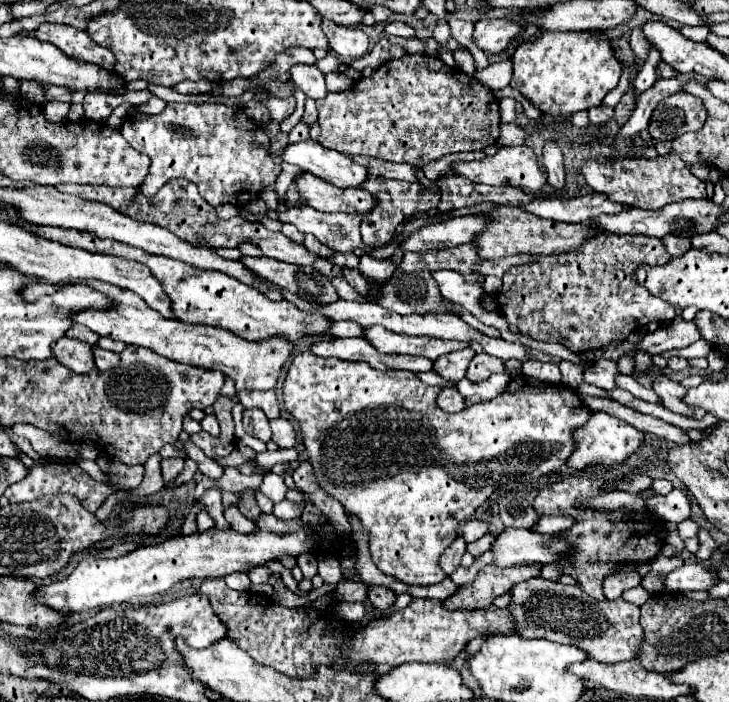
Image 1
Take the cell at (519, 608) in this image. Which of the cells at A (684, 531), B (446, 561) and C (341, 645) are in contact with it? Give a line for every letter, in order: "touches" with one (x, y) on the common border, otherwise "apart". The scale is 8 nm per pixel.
A: apart
B: apart
C: touches (512, 619)

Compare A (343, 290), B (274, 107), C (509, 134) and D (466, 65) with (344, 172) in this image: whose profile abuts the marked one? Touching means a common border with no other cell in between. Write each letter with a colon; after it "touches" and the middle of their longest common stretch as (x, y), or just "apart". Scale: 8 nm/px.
A: apart
B: apart
C: apart
D: apart

